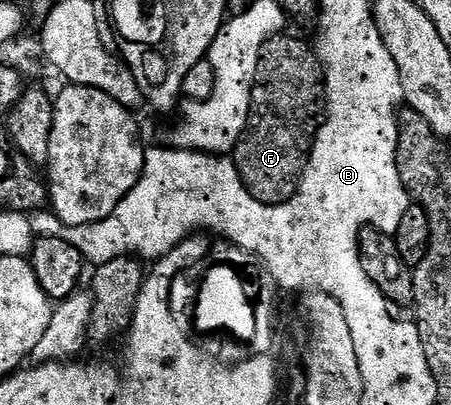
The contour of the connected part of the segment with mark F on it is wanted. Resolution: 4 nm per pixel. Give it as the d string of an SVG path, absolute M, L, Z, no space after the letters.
M290 33L273 35L257 54L257 72L251 93L250 113L241 139L231 152L239 177L255 199L274 207L293 198L305 167L313 154L313 140L317 138L319 120L326 114L325 71L317 59L316 50Z

